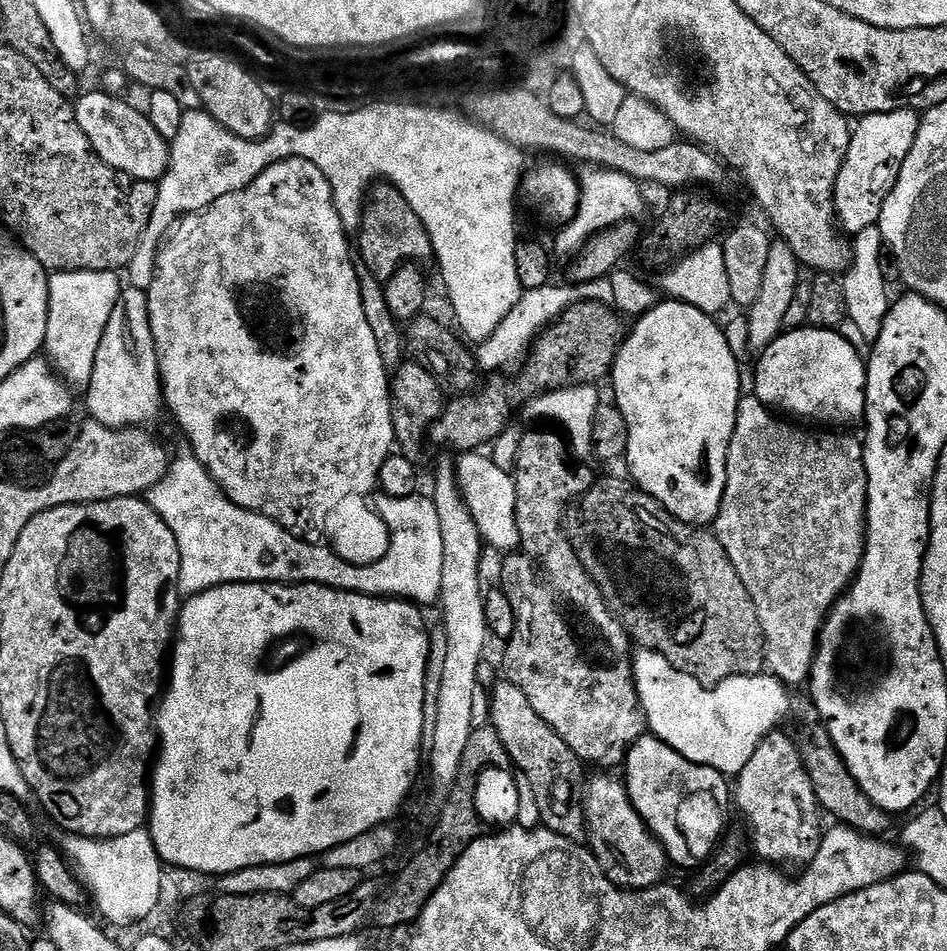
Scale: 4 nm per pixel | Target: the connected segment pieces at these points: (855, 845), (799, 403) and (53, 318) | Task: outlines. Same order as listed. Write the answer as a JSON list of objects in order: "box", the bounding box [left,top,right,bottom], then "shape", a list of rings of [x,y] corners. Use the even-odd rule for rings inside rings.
[{"box":[728,824,908,928],"shape":[[[836,824],[835,827],[823,833],[818,852],[805,865],[806,870],[798,878],[790,878],[776,870],[775,865],[766,862],[753,863],[754,866],[743,865],[732,872],[728,888],[728,906],[736,910],[736,922],[740,926],[786,926],[793,928],[805,920],[814,910],[818,910],[838,898],[849,896],[860,889],[869,888],[890,880],[905,871],[908,863],[907,853],[899,846],[884,842],[867,833],[860,833],[847,825]]]},{"box":[753,326,868,426],"shape":[[[813,326],[789,329],[777,336],[759,360],[753,391],[769,408],[788,416],[796,413],[813,418],[824,426],[844,426],[840,424],[863,419],[868,393],[867,363],[839,331]]]},{"box":[43,271,120,377],"shape":[[[66,271],[49,277],[50,313],[43,349],[63,377],[92,376],[98,345],[120,297],[120,278],[119,273],[112,271]]]}]

